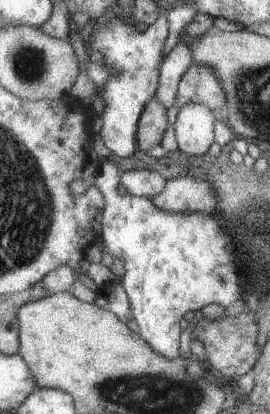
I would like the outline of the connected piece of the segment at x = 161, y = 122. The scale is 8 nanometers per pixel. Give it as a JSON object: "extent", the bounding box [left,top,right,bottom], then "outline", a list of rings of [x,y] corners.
{"extent":[137,99,169,153],"outline":[[[155,99],[147,103],[137,129],[137,147],[140,152],[143,153],[160,145],[164,131],[169,126],[166,116],[167,110],[168,108]]]}

